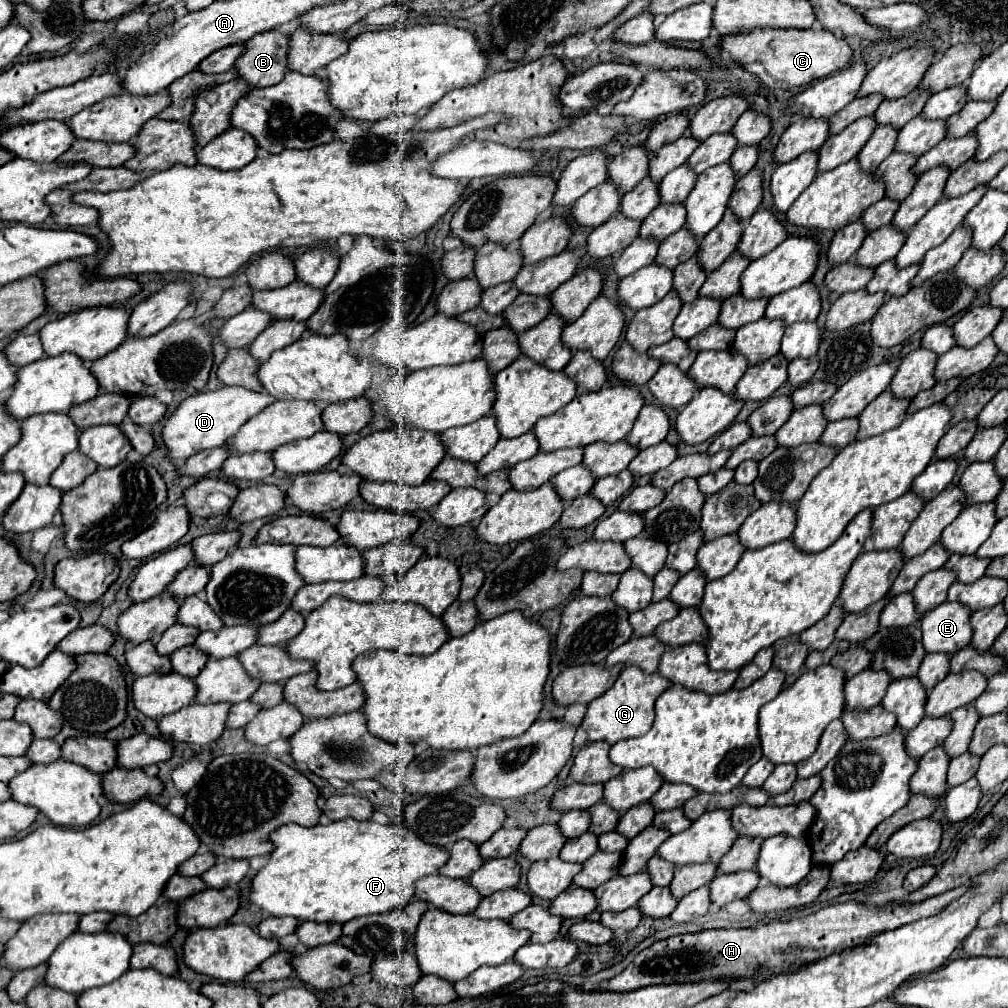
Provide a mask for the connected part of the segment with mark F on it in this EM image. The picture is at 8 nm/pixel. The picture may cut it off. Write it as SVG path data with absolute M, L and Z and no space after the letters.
M339 820L327 826L297 826L285 824L271 832L271 842L277 846L271 860L253 878L251 902L257 904L265 916L293 916L301 922L349 922L367 914L381 914L393 908L405 908L413 894L415 882L423 876L437 874L449 860L449 852L435 844L427 844L405 824L377 824L373 820Z

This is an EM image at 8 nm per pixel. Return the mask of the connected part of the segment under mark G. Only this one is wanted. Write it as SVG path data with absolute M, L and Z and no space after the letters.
M635 664L625 666L625 670L615 680L615 684L603 696L595 698L587 708L587 714L581 722L581 728L587 732L589 742L605 740L609 744L615 744L625 738L643 736L655 720L655 700L661 692L665 692L669 688L669 684L671 682L665 676L661 676L659 672L645 674Z

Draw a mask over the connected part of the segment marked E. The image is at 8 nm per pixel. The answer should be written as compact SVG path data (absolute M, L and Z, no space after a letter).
M945 602L923 616L923 646L927 652L955 654L973 638L971 610L957 602Z

